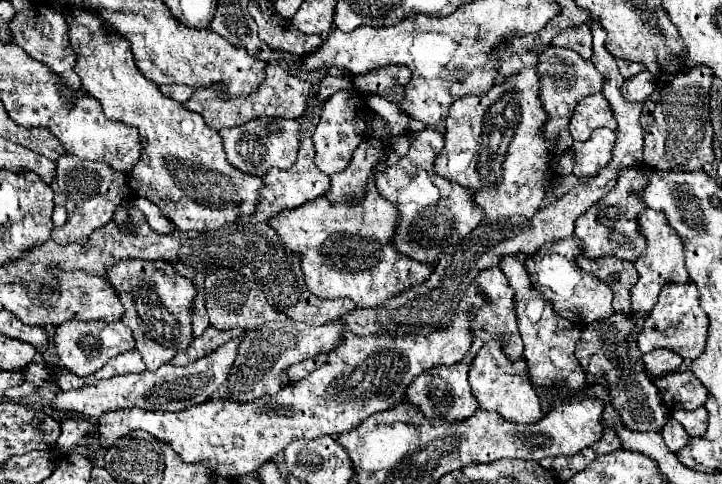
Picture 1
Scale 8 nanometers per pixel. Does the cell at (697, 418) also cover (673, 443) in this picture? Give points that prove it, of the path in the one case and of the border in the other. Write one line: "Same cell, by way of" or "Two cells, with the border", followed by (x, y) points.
Two cells, with the border (670, 415), (676, 421), (678, 421), (678, 423), (681, 423), (684, 426), (686, 433), (688, 433), (688, 435), (691, 438)

